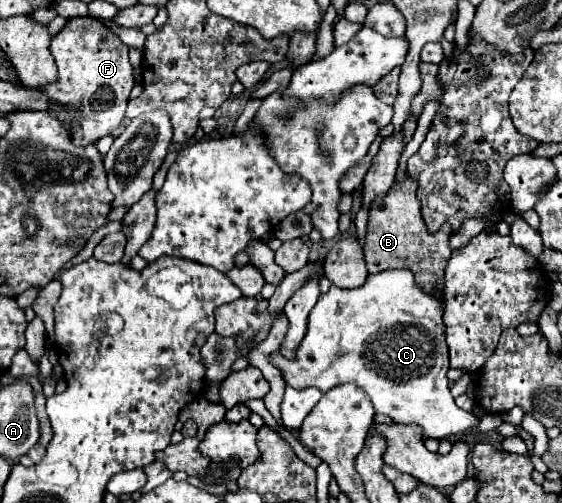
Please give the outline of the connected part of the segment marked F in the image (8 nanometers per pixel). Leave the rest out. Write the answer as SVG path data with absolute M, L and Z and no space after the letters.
M73 17L51 39L51 55L59 67L59 79L45 93L55 103L81 107L79 127L69 127L73 143L89 145L105 135L111 135L123 121L129 93L135 85L133 67L129 63L129 47L119 41L103 23L93 17Z

